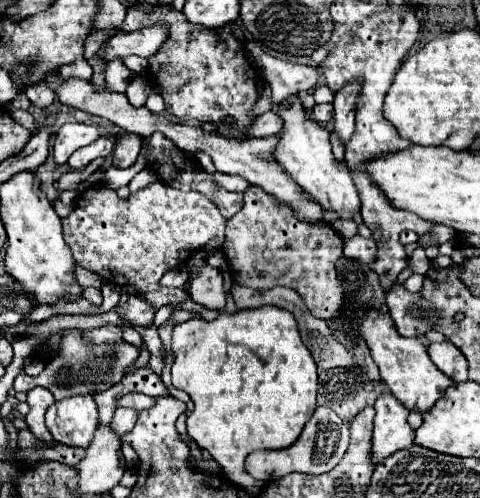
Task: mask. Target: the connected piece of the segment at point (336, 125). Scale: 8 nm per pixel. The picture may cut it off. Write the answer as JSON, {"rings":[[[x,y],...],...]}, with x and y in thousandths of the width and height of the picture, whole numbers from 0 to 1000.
{"rings":[[[723,169],[710,185],[698,189],[694,213],[694,261],[715,289],[723,289],[740,265],[740,205],[744,205],[744,169]]]}

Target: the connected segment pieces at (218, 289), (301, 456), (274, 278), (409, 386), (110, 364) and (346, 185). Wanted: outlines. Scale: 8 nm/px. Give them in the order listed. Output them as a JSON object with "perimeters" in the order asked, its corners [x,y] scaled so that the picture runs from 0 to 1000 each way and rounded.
{"perimeters":[[[[423,526],[419,534],[398,530],[394,534],[394,590],[406,606],[431,618],[465,622],[473,606],[473,586],[469,586],[460,542],[435,534],[431,526]]],[[[660,819],[648,843],[635,851],[627,876],[619,880],[615,892],[590,904],[535,904],[523,908],[510,924],[510,944],[527,960],[544,960],[548,968],[556,964],[577,964],[581,956],[606,952],[606,948],[627,948],[627,952],[673,952],[698,940],[698,932],[715,920],[727,896],[727,851],[702,835],[690,819]]],[[[519,373],[506,386],[506,418],[473,446],[473,482],[465,510],[481,534],[481,550],[494,570],[519,574],[531,582],[560,582],[569,574],[602,574],[619,582],[640,610],[640,618],[673,643],[694,639],[715,618],[715,578],[702,562],[702,522],[715,510],[715,478],[685,454],[677,458],[644,458],[644,450],[627,450],[619,434],[602,426],[602,418],[585,418],[577,402],[552,394],[544,378]]],[[[765,627],[752,635],[752,675],[760,675],[765,695],[773,703],[773,715],[781,731],[790,735],[794,763],[806,771],[815,791],[835,803],[835,811],[860,827],[869,823],[873,831],[894,827],[906,807],[927,791],[927,783],[944,771],[935,755],[927,755],[919,743],[906,739],[906,731],[894,723],[890,699],[873,679],[840,679],[823,663],[819,643],[806,635],[794,635],[785,627]]],[[[135,663],[135,683],[127,683],[127,715],[119,715],[119,723],[110,723],[110,731],[102,731],[102,739],[94,739],[77,759],[40,751],[27,767],[27,779],[35,787],[60,787],[73,775],[98,775],[115,791],[115,803],[156,791],[215,787],[235,771],[252,767],[260,739],[277,731],[285,715],[290,703],[265,687],[231,691],[231,695],[194,695],[194,691],[177,691],[169,675],[160,675],[160,663]]],[[[615,201],[602,217],[585,217],[585,209],[573,209],[569,221],[581,225],[581,233],[594,245],[573,305],[577,325],[602,345],[602,353],[610,353],[610,361],[619,361],[619,369],[627,369],[627,378],[635,378],[669,410],[673,422],[690,422],[715,442],[735,442],[735,434],[752,418],[748,390],[735,373],[723,333],[702,325],[690,305],[685,261],[669,257],[660,245],[648,245],[635,233],[623,201]]]]}

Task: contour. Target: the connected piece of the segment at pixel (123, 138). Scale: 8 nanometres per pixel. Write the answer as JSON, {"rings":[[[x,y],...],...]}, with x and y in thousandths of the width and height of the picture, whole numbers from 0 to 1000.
{"rings":[[[244,269],[244,289],[235,301],[235,333],[269,337],[281,329],[294,305],[298,277],[285,269]]]}

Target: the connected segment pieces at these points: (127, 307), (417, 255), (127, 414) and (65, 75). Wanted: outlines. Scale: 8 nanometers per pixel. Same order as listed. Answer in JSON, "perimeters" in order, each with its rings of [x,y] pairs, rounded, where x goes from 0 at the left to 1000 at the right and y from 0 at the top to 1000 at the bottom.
{"perimeters":[[[[277,594],[277,602],[269,602],[265,610],[256,610],[248,618],[248,635],[260,635],[273,643],[273,651],[290,651],[290,655],[319,655],[319,639],[323,639],[323,618],[294,594]]],[[[879,496],[867,498],[850,518],[850,534],[860,548],[885,554],[898,536],[898,522],[885,510],[885,500]]],[[[244,819],[231,859],[244,876],[256,876],[281,855],[281,847],[285,847],[285,827],[277,819]]],[[[177,116],[156,120],[152,129],[140,129],[140,133],[127,137],[127,145],[123,145],[123,153],[127,153],[131,161],[144,161],[144,157],[173,157],[173,161],[181,161],[181,157],[190,157],[190,149],[194,149],[194,141],[190,141],[190,133],[181,129]]]]}

